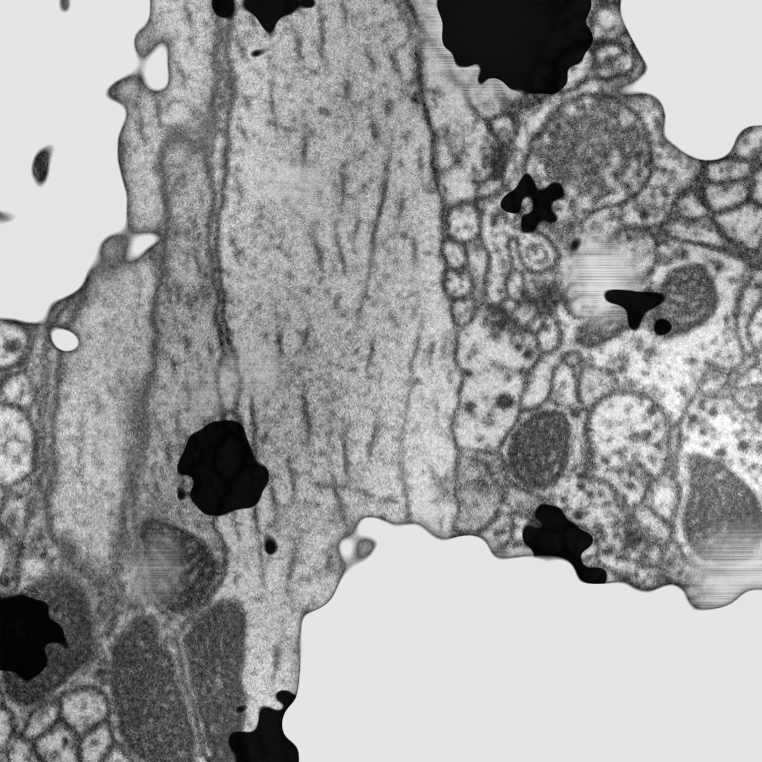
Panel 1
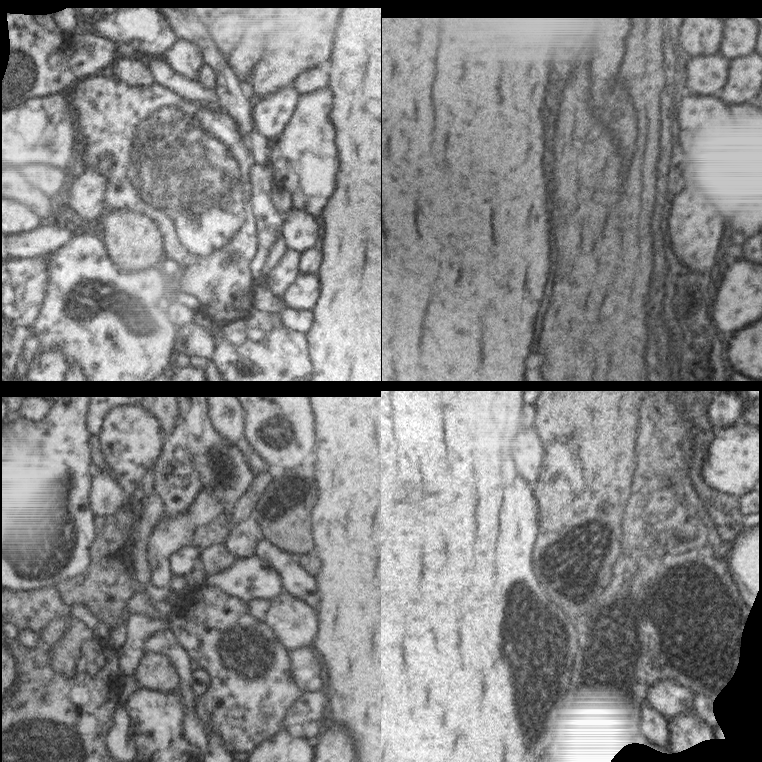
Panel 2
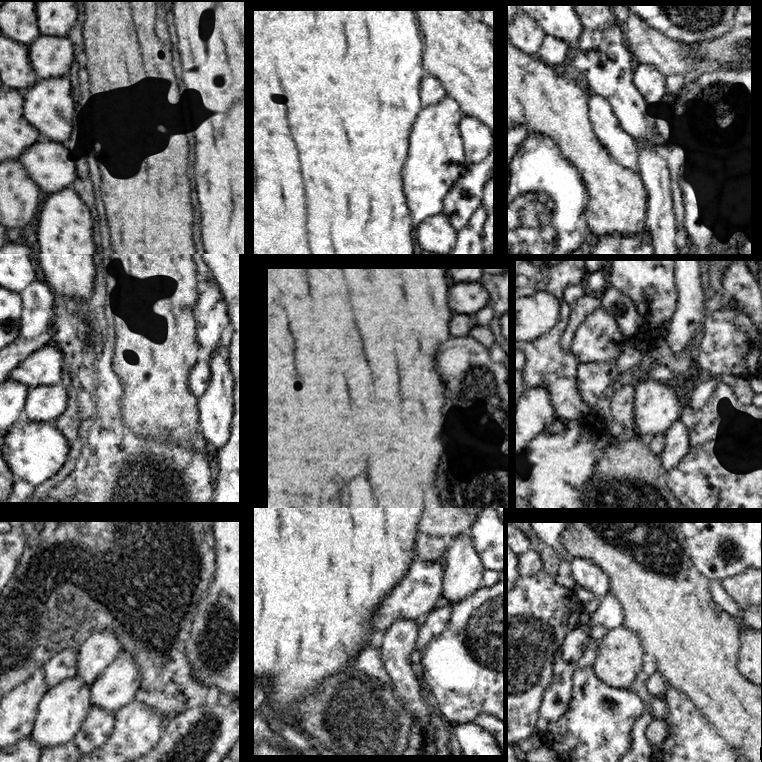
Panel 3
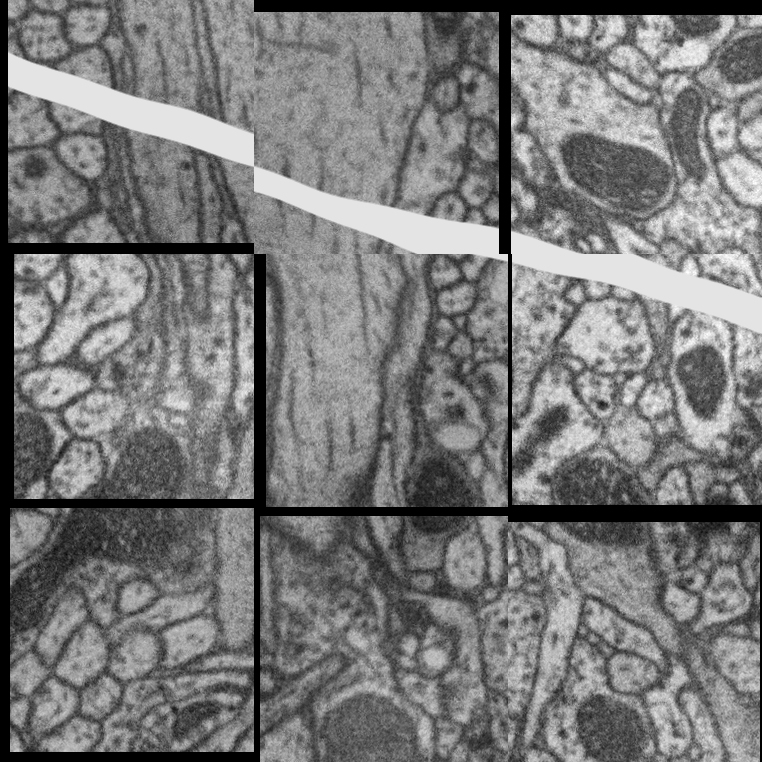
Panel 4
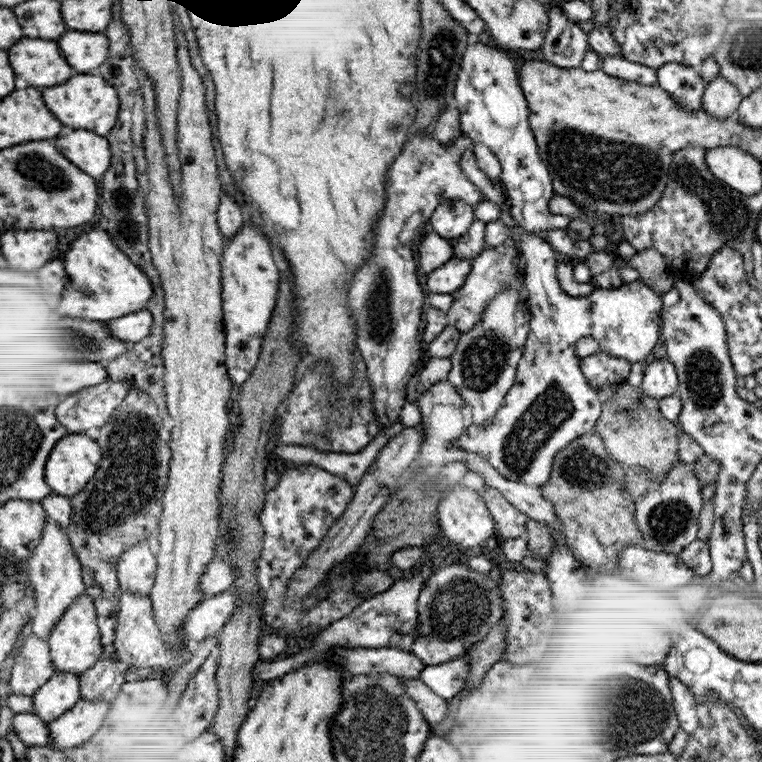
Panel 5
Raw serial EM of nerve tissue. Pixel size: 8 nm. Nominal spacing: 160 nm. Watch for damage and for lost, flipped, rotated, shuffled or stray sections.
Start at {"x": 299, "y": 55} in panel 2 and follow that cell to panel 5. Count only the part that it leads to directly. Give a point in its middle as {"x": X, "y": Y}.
{"x": 607, "y": 142}

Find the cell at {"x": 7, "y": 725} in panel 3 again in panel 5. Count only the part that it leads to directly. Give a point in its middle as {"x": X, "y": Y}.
{"x": 56, "y": 574}

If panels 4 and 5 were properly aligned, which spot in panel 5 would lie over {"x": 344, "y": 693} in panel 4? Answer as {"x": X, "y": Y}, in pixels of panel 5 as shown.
{"x": 345, "y": 666}

